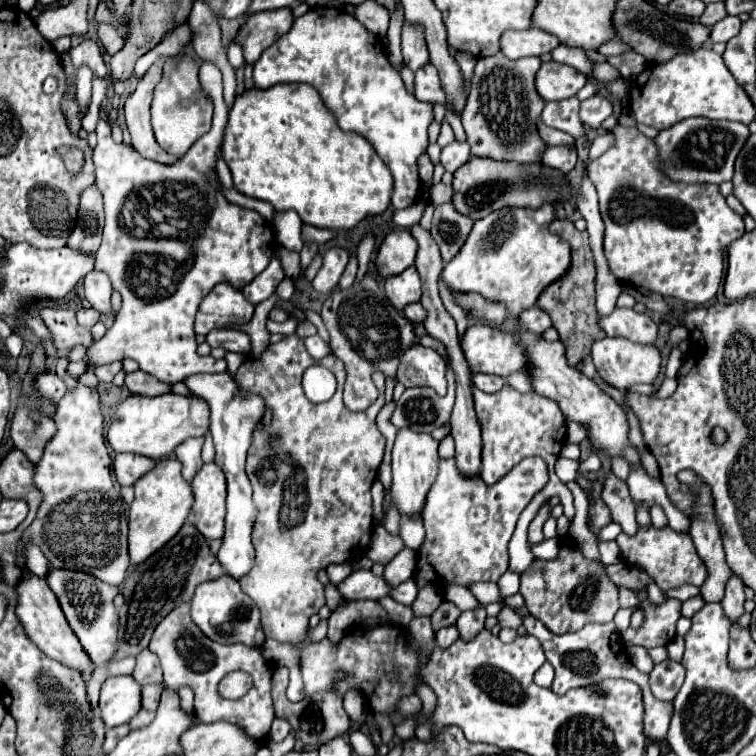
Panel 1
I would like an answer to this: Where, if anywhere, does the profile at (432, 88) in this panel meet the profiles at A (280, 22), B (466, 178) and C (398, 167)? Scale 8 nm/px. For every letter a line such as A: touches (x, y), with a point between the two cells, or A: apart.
A: apart
B: apart
C: touches (422, 101)

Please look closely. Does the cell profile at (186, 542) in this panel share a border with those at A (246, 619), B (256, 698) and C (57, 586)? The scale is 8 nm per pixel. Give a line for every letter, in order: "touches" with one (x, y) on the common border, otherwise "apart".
A: touches (202, 583)
B: touches (162, 620)
C: touches (117, 633)

